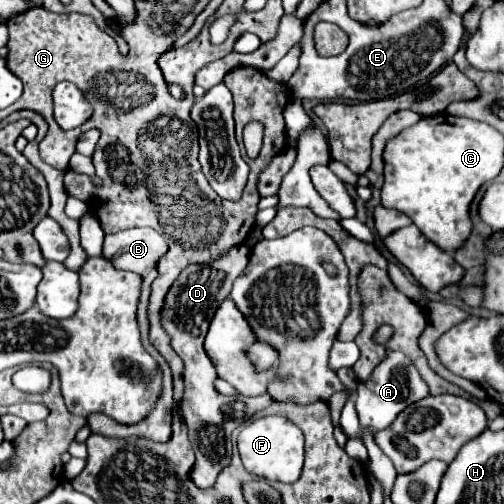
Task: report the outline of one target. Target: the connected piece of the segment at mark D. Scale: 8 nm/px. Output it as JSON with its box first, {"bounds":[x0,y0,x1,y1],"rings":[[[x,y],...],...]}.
{"bounds":[163,245,273,489],"rings":[[[239,245],[233,247],[229,255],[213,261],[211,265],[189,265],[169,289],[163,307],[163,327],[171,335],[173,349],[185,361],[185,397],[181,399],[181,413],[185,425],[189,427],[189,439],[197,455],[197,461],[191,471],[191,481],[199,489],[203,489],[203,461],[219,461],[221,457],[229,455],[231,431],[243,425],[257,409],[263,409],[273,403],[269,393],[261,397],[241,397],[241,395],[227,397],[217,393],[213,385],[217,379],[217,371],[213,369],[213,363],[209,361],[203,349],[205,333],[209,329],[213,313],[219,309],[221,301],[229,297],[235,277],[247,267],[247,263],[249,263],[249,247]]]}

